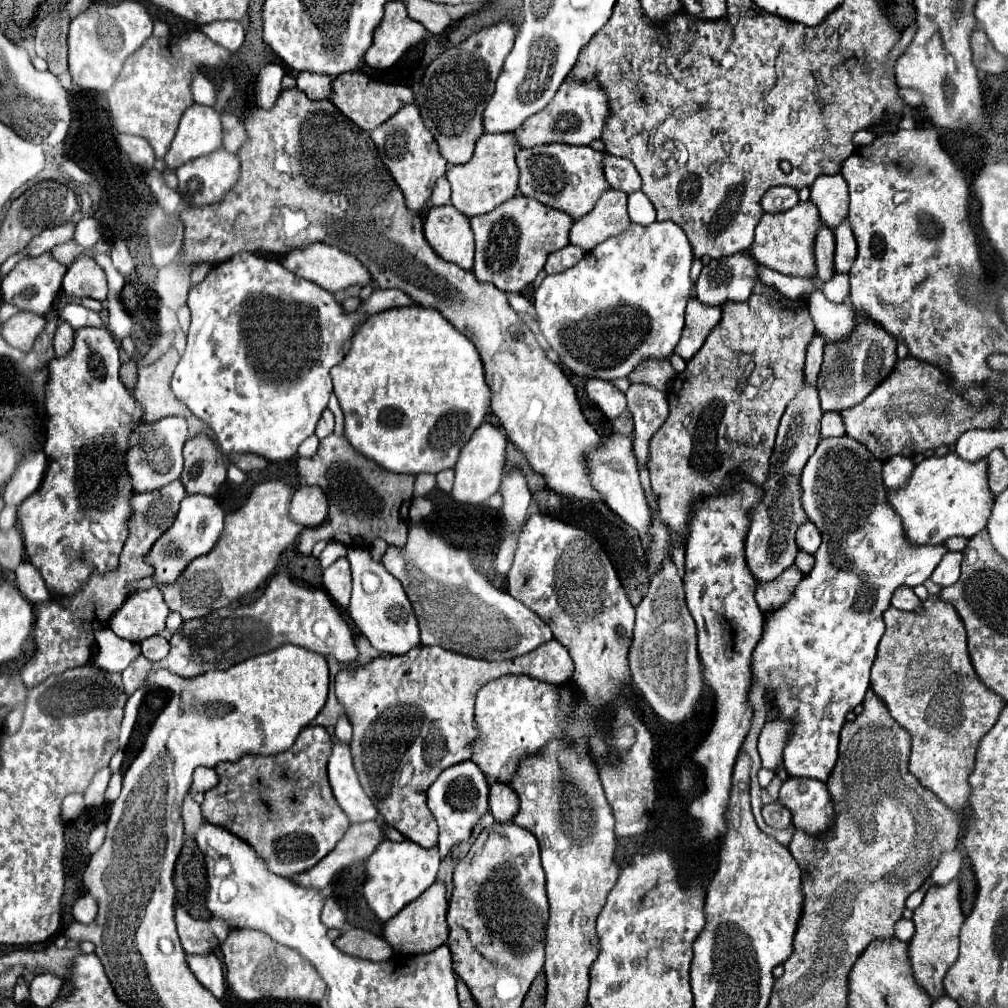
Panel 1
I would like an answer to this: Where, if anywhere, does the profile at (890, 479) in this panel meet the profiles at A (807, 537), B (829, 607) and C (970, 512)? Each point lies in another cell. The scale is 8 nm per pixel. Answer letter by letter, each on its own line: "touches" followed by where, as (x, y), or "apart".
A: apart
B: touches (881, 477)
C: touches (906, 481)

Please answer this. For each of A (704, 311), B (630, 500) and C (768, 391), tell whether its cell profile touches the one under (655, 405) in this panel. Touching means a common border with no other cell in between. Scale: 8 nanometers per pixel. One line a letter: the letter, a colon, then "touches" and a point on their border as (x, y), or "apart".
A: apart
B: touches (631, 451)
C: touches (658, 429)

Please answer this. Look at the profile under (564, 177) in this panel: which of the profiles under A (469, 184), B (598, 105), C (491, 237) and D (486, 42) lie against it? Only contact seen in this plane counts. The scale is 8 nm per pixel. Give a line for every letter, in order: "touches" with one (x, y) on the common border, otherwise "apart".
A: touches (518, 170)
B: touches (553, 143)
C: touches (547, 205)
D: apart

